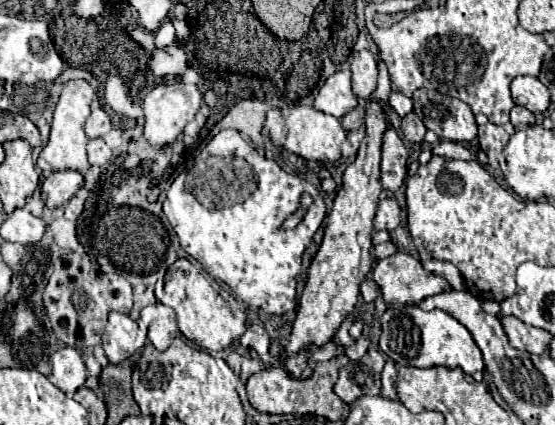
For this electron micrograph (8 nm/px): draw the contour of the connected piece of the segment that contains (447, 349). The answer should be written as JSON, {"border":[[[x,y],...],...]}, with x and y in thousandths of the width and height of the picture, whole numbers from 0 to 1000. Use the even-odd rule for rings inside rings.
{"border":[[[723,715],[697,720],[697,729],[686,744],[683,819],[715,861],[748,861],[748,866],[802,861],[802,866],[831,866],[841,880],[874,866],[867,824],[856,809],[849,781],[798,729],[766,734],[755,720],[723,720]]]}

